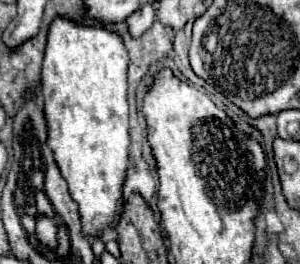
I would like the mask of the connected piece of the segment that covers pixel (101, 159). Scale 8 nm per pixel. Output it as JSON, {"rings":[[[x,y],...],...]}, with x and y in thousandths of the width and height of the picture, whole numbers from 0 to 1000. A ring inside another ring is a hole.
{"rings":[[[187,68],[140,242],[140,371],[160,553],[267,788],[273,886],[333,902],[393,833],[427,614],[427,197],[393,129]]]}

